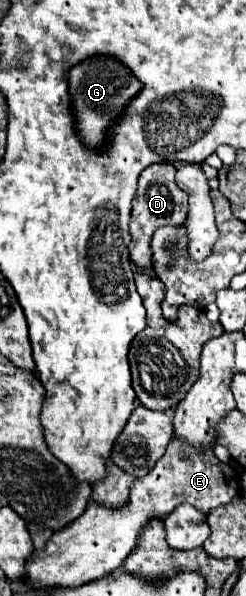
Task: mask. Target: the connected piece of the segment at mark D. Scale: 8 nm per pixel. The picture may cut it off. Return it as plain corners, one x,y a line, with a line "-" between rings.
152,164
144,168
138,180
138,192
132,200
132,214
130,214
130,236
132,244
130,248
130,258
136,262
140,268
150,268
152,266
152,250
150,250
150,238
156,228
160,226
180,226
184,224
188,214
188,194
182,192
174,184
174,166
172,164

